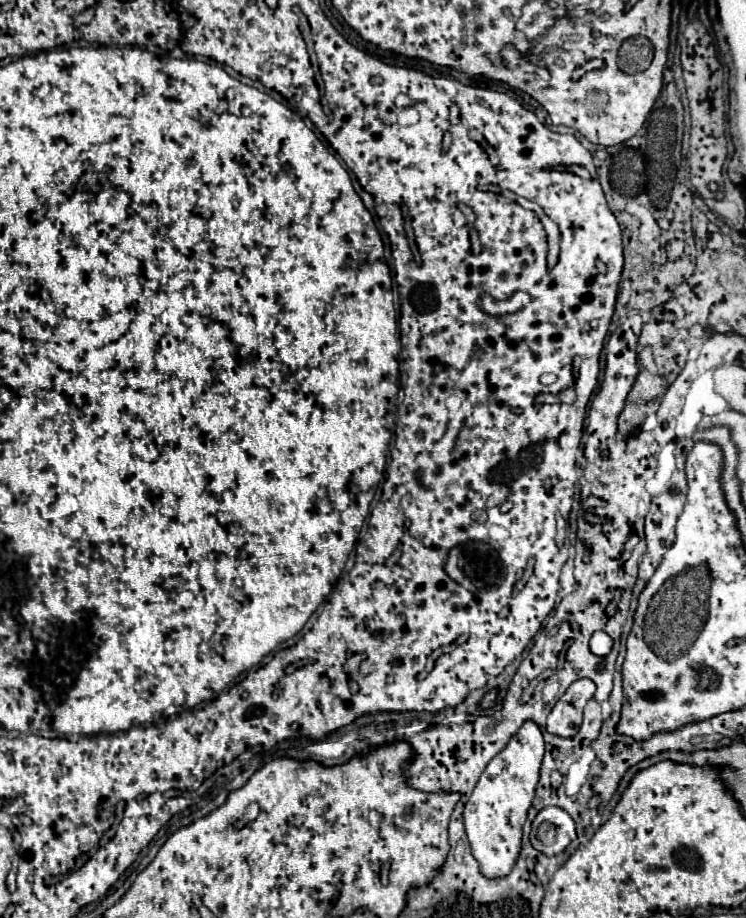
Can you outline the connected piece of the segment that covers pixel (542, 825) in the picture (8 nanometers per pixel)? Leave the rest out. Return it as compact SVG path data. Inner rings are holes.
M545 807L533 819L529 839L543 855L559 855L575 839L575 823L561 807Z

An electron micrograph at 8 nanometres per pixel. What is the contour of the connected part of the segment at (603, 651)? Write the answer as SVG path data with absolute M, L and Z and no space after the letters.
M597 631L591 637L591 651L595 655L609 655L611 653L611 647L613 647L613 639L605 631Z

